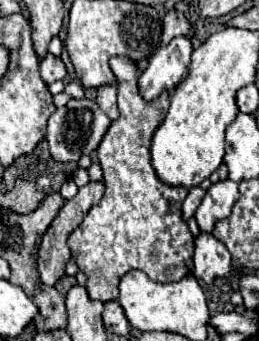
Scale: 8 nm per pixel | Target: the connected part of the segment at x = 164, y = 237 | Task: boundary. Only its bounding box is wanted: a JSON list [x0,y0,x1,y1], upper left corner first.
[68,57,192,303]

